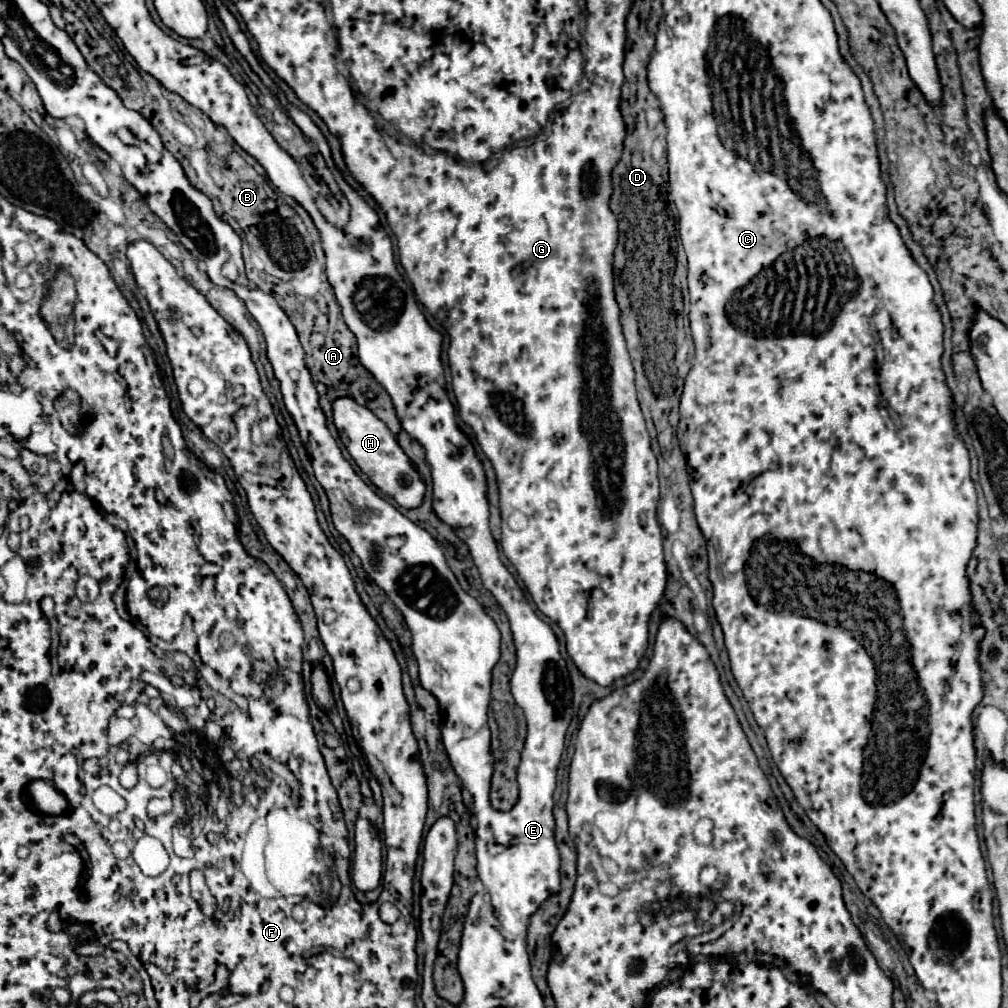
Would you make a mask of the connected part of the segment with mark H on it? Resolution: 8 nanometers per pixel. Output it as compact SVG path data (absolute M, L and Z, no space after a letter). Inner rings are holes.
M338 398L332 404L334 410L334 424L340 432L340 440L348 448L354 462L360 466L360 470L380 488L384 494L394 498L402 508L418 508L426 494L426 484L420 480L416 468L412 466L410 458L404 454L404 450L398 446L396 436L388 430L388 426L374 416L372 410L366 406L360 406L352 398Z

